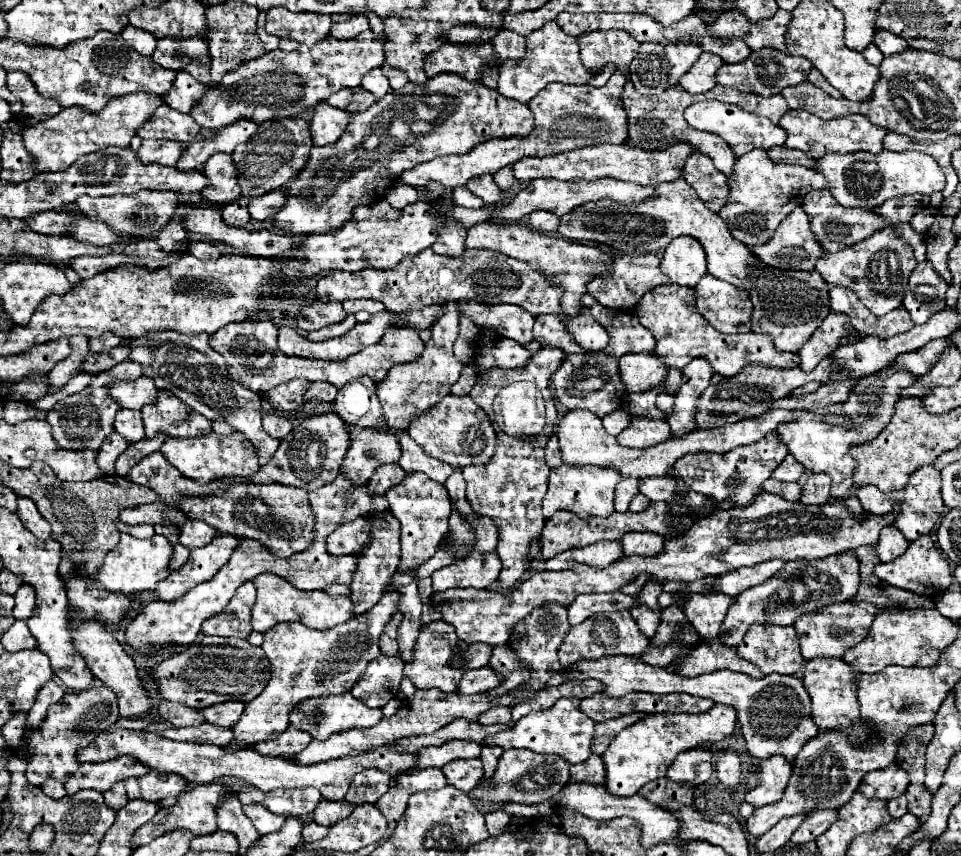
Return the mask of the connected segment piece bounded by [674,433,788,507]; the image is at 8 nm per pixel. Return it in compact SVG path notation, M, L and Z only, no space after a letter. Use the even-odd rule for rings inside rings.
M768 433L764 439L752 445L736 447L728 453L690 453L676 461L674 469L680 473L684 483L692 491L698 491L702 495L712 497L716 503L732 501L734 507L742 507L744 503L750 503L758 493L760 485L770 479L774 469L784 461L788 455L786 445L780 441L776 433Z

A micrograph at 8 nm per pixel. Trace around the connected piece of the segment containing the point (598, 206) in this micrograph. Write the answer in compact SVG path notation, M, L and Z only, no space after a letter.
M684 179L672 183L656 185L652 199L642 203L616 203L612 199L600 199L580 207L580 213L568 213L562 219L558 233L570 241L594 241L608 245L616 253L642 255L666 249L668 243L680 235L690 235L700 241L708 261L708 273L716 279L728 281L734 287L754 291L754 319L752 331L766 333L774 337L776 349L796 353L812 337L816 327L830 313L828 283L818 271L778 271L764 267L748 251L746 245L734 241L726 223L722 223L718 213L712 213L698 199L696 191L684 183Z

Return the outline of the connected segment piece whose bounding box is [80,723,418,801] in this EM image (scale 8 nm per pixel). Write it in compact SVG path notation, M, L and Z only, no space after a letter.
M112 725L110 729L98 733L94 743L80 751L80 761L108 761L116 755L132 755L140 759L142 763L148 763L152 771L172 771L176 775L182 775L190 783L212 783L220 777L236 777L242 779L246 785L258 787L260 791L272 791L272 789L306 789L316 787L324 799L330 801L342 801L348 791L348 781L364 771L364 769L378 769L388 775L404 773L418 765L416 753L396 751L392 747L376 747L364 755L358 757L344 757L344 759L332 759L328 763L316 763L316 765L300 765L284 757L266 757L258 751L236 751L226 753L222 747L216 745L198 745L198 743L180 743L180 741L168 741L156 733L150 731L132 731L124 729L120 725Z

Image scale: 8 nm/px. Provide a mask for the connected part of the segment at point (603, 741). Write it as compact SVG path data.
M622 715L620 719L610 719L608 723L596 723L596 729L594 729L594 735L592 735L592 753L596 755L602 755L610 741L626 727L630 727L632 723L640 721L640 717L644 715Z

